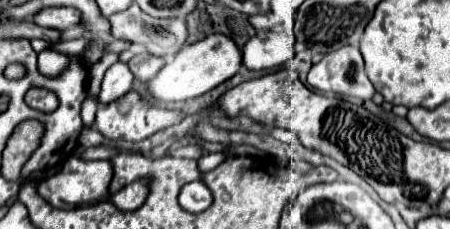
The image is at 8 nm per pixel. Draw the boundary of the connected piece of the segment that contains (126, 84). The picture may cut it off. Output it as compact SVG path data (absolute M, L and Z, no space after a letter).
M117 61L113 65L113 75L115 75L115 99L119 99L133 87L133 73L125 63Z

